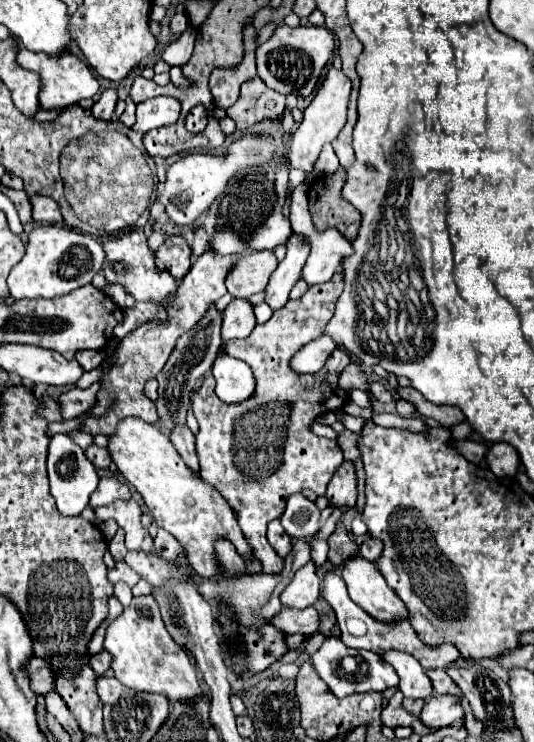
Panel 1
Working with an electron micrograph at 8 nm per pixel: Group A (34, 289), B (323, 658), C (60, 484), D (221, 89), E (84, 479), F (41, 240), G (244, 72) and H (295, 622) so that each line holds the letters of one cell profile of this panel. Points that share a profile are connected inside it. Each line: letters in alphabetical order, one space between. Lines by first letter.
A F
B
C E
D G
H

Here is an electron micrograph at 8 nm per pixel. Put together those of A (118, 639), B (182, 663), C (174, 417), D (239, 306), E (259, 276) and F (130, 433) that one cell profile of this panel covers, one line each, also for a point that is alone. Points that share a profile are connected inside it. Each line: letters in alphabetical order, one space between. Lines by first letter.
A B
C
D
E
F

